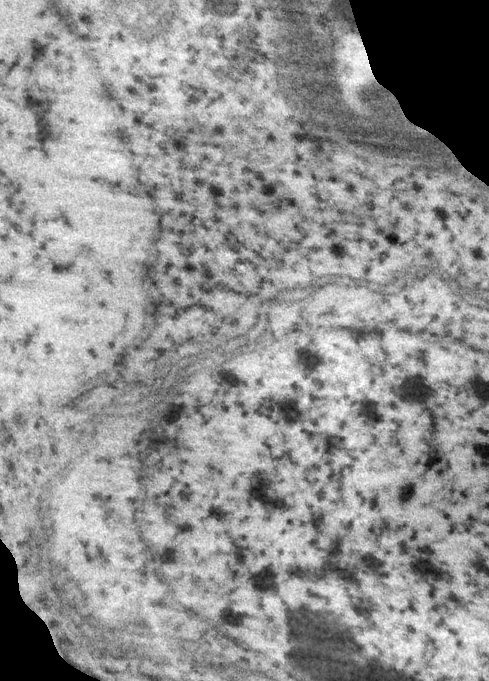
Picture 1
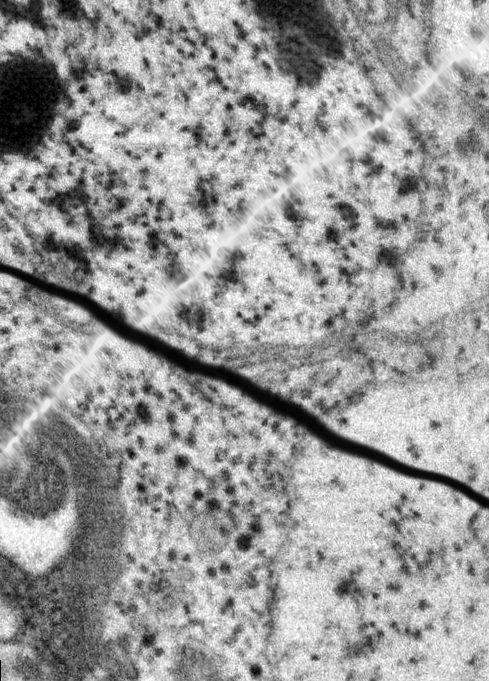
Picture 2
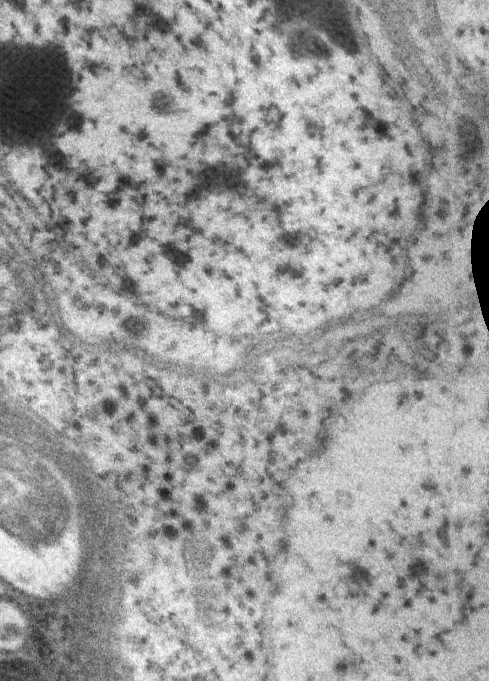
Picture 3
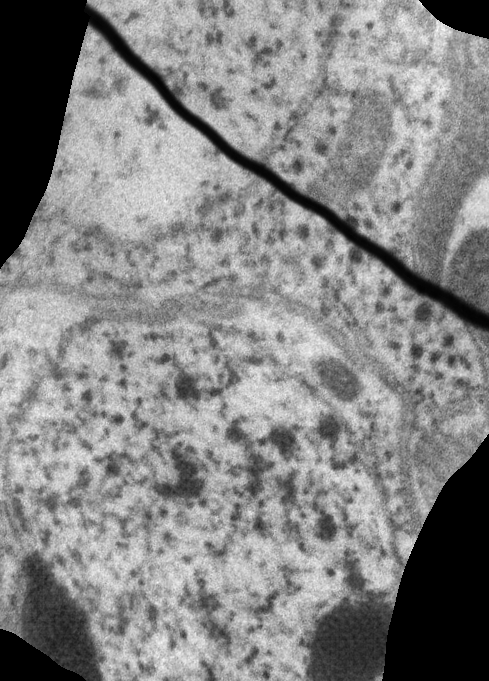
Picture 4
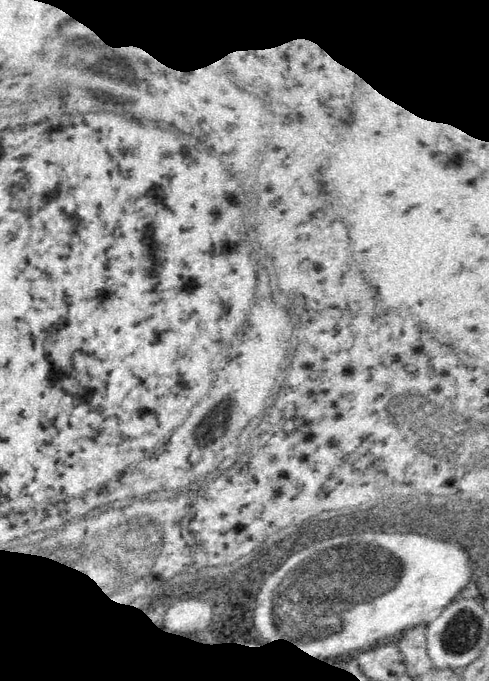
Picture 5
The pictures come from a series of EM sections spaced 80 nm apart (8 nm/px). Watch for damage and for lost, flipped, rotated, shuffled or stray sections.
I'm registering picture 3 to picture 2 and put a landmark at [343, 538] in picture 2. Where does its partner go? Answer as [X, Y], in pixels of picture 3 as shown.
[331, 560]

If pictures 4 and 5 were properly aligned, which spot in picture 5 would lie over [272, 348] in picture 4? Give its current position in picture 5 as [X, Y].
[234, 365]

